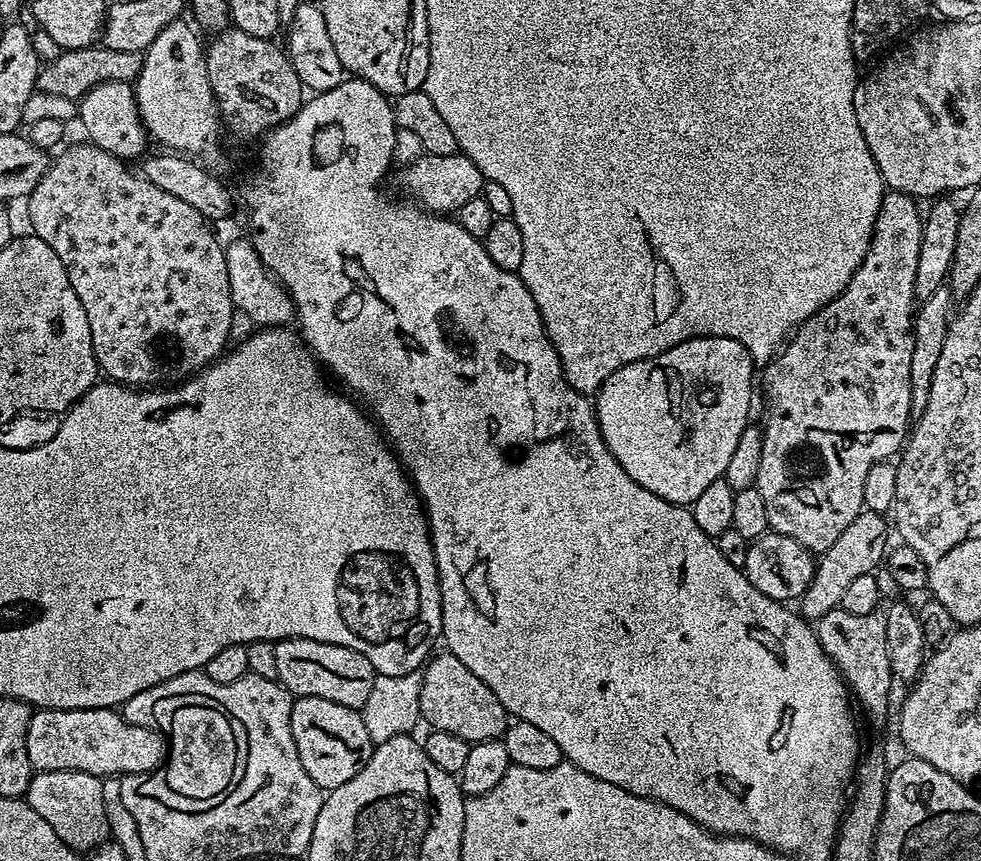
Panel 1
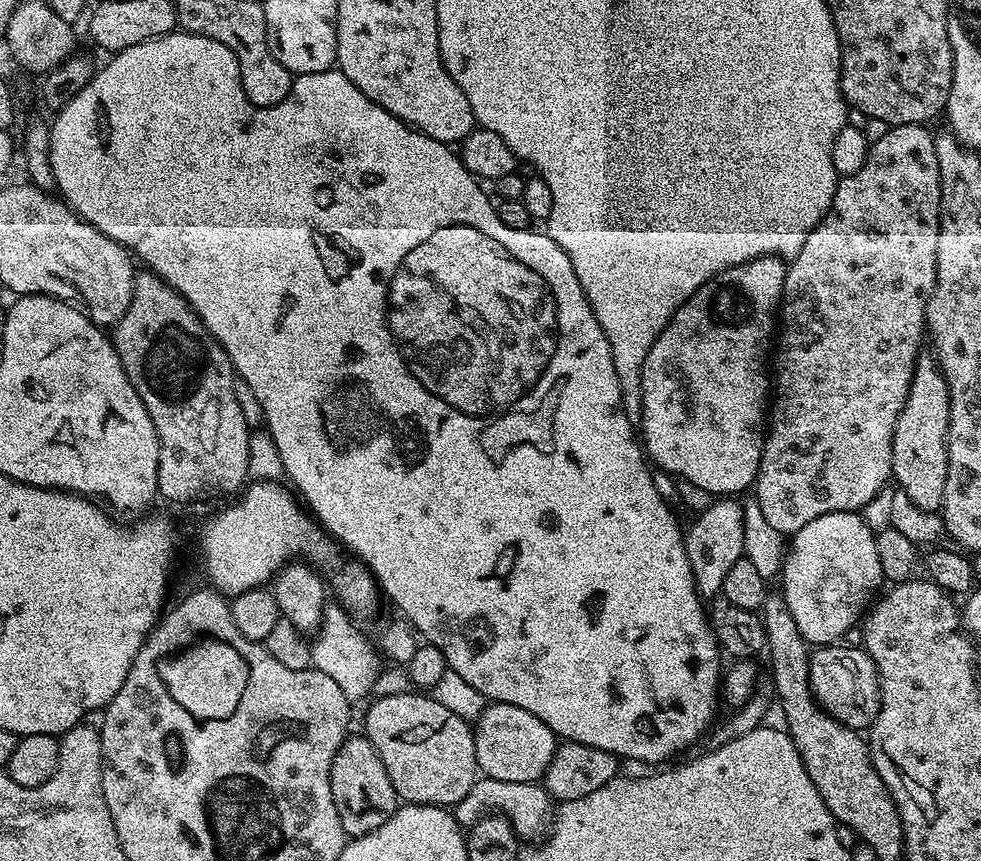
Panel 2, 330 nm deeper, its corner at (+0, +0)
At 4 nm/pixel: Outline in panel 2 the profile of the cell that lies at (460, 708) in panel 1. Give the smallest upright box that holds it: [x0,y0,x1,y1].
[474,703,558,784]

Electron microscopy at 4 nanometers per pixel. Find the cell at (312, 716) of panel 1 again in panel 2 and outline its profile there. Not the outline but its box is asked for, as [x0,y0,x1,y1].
[330,734,398,838]

